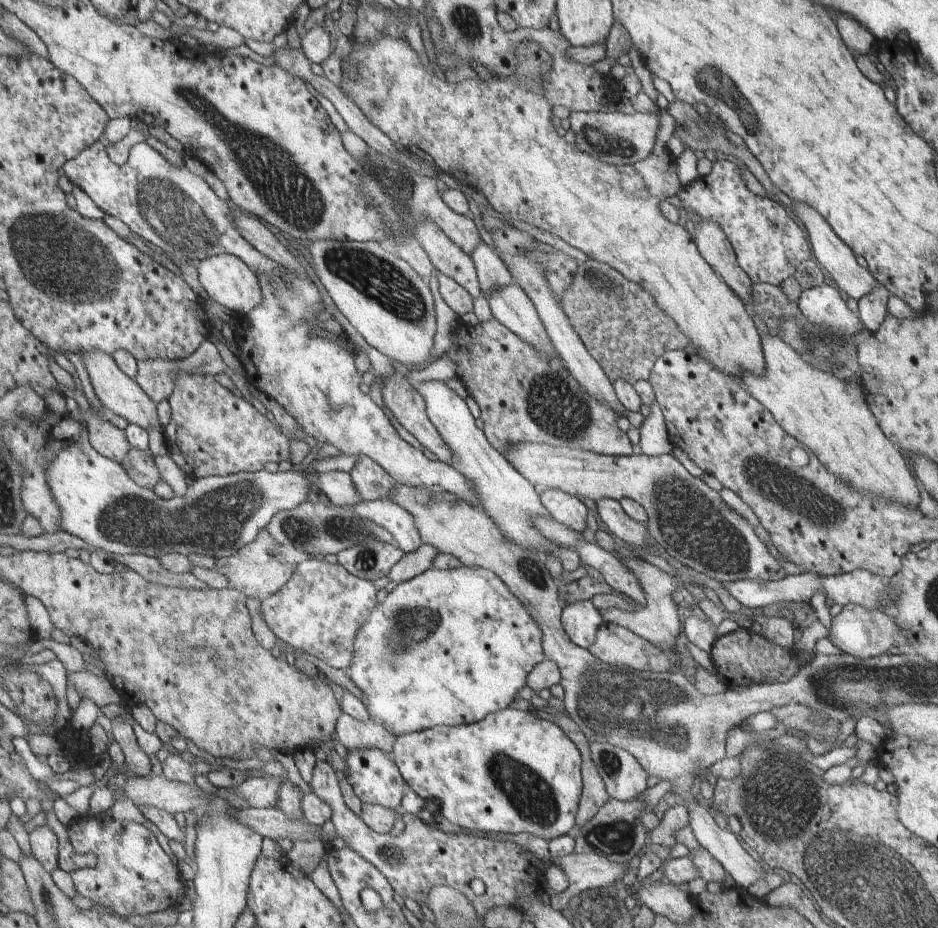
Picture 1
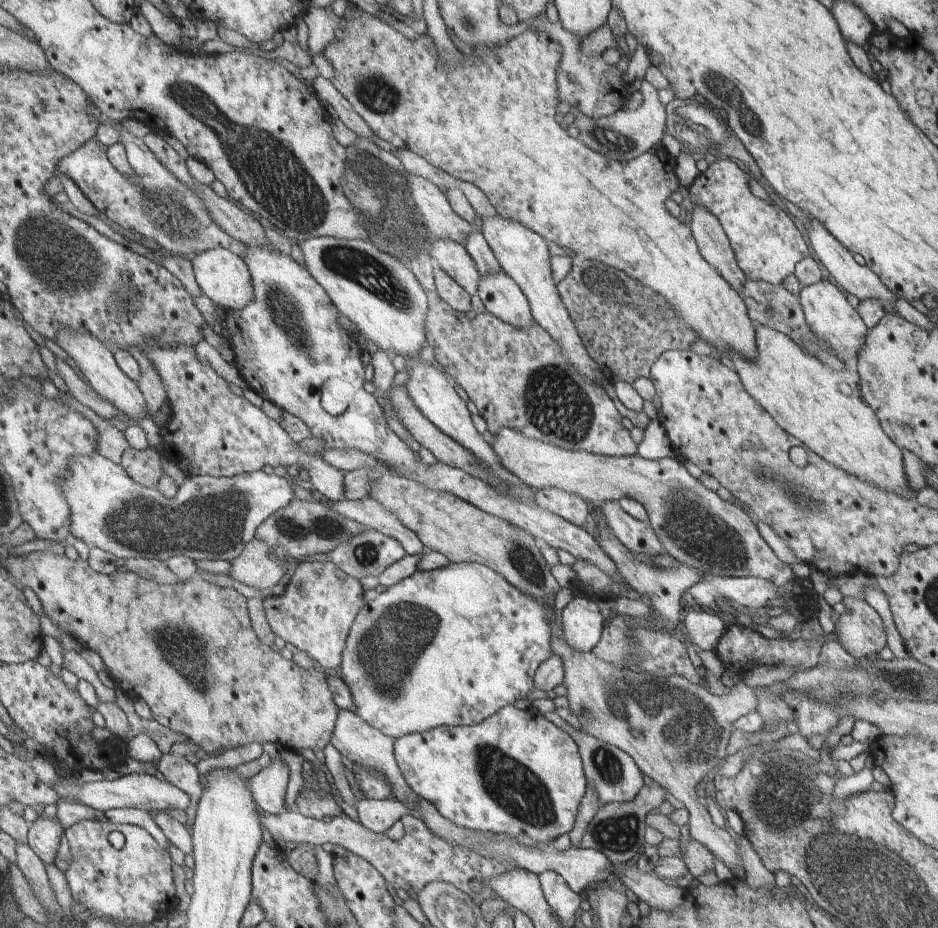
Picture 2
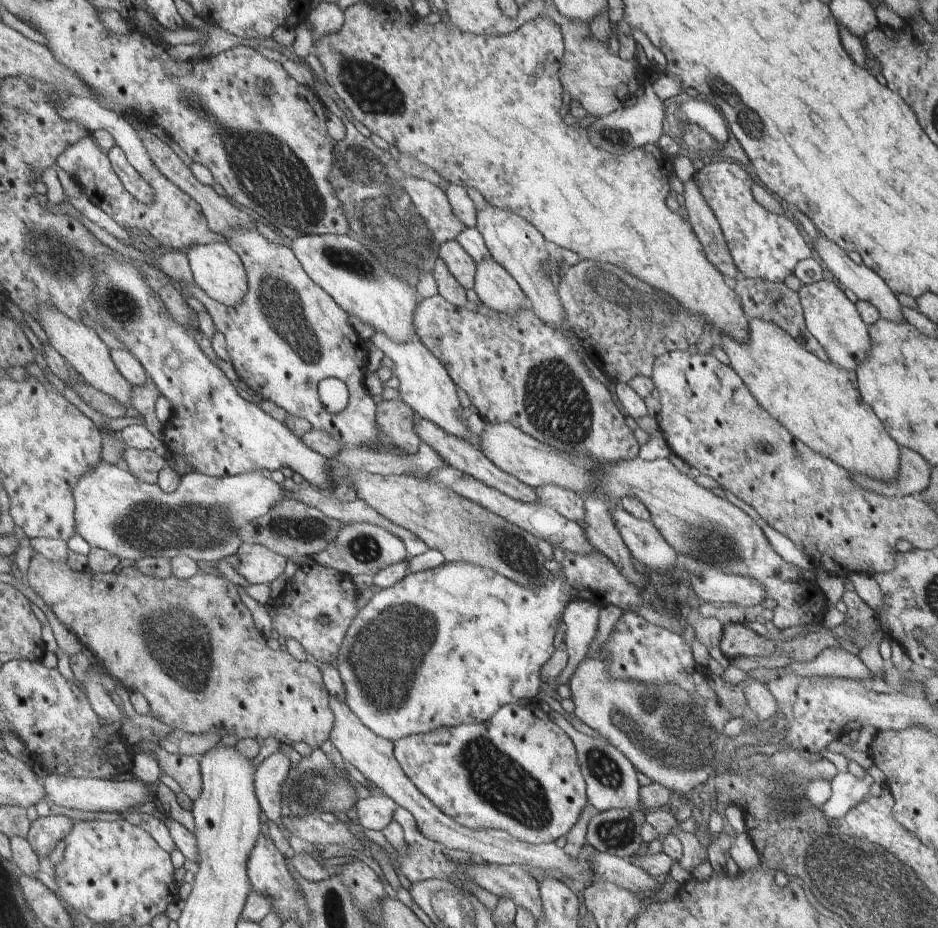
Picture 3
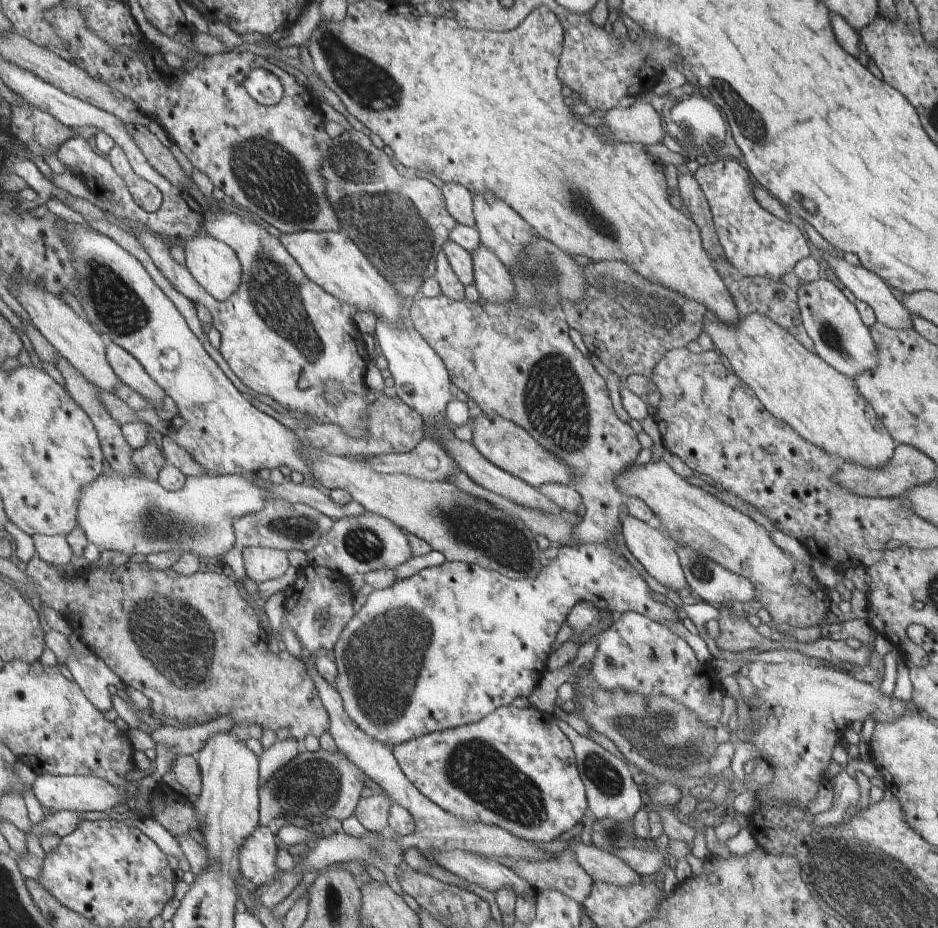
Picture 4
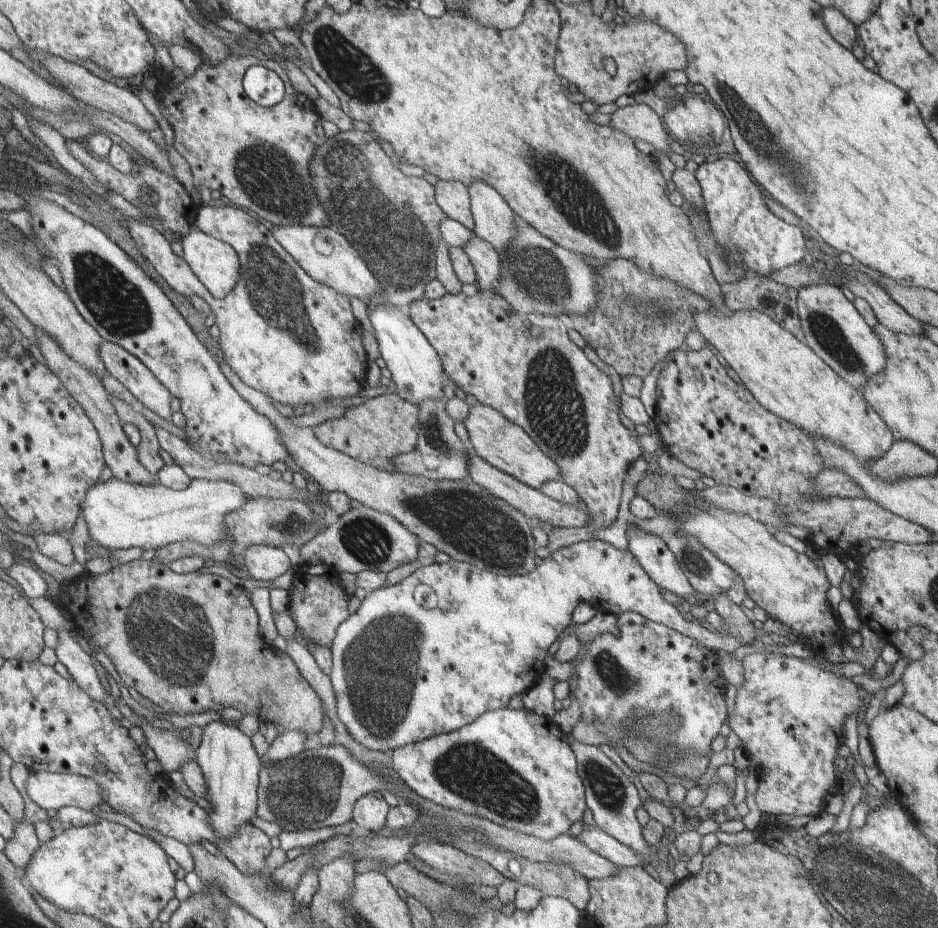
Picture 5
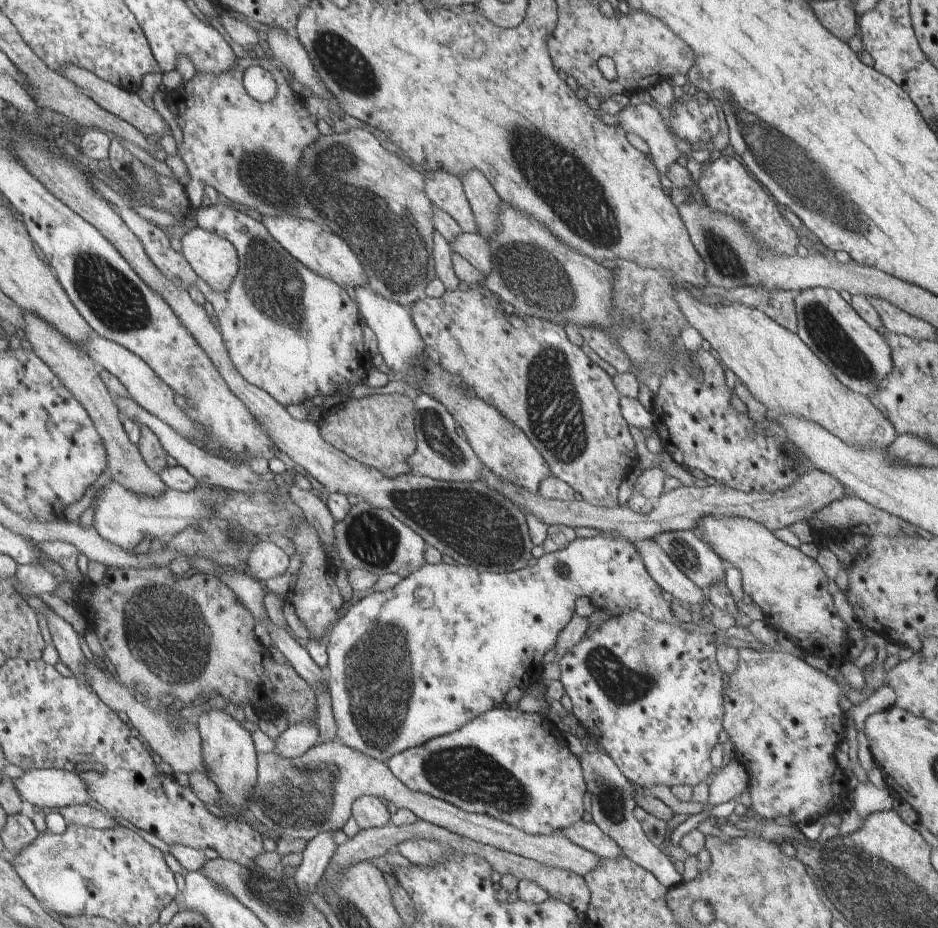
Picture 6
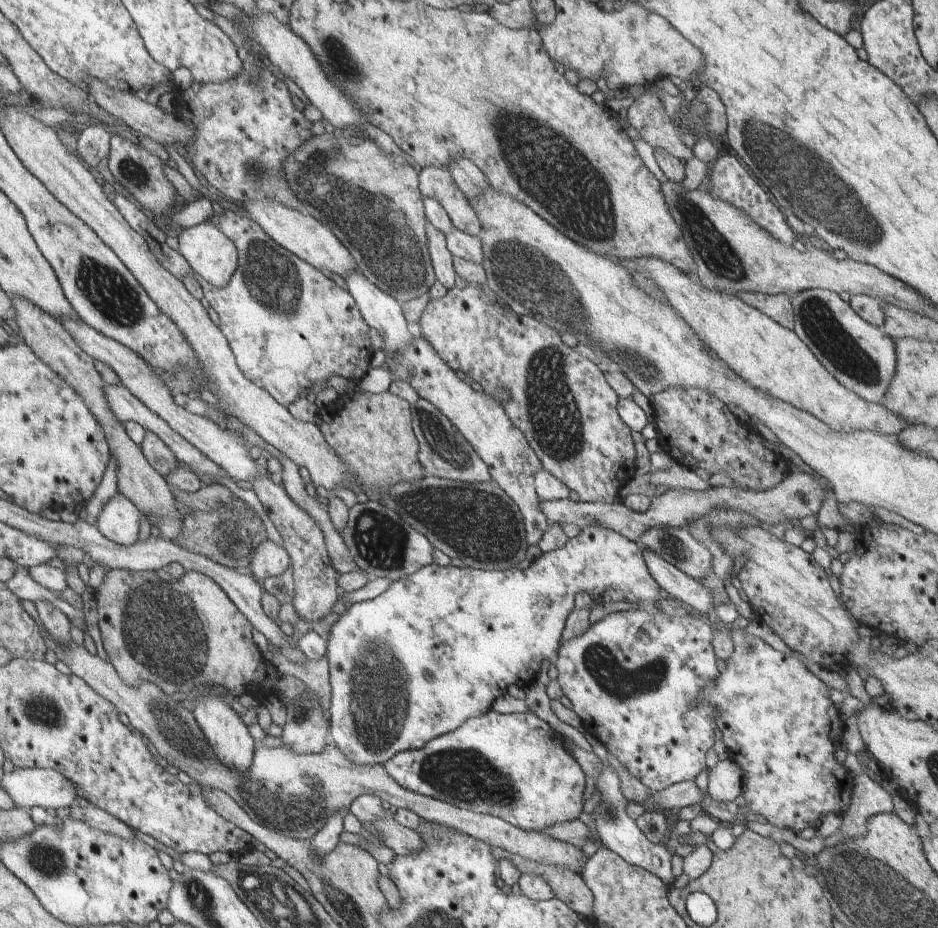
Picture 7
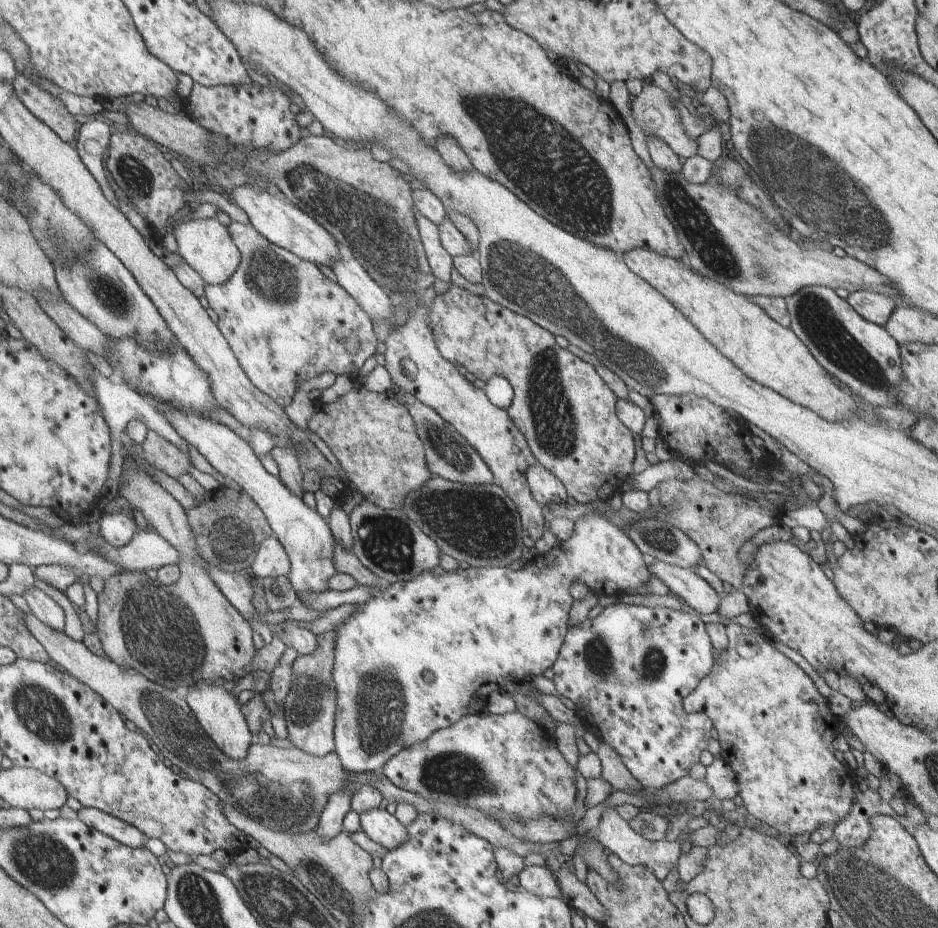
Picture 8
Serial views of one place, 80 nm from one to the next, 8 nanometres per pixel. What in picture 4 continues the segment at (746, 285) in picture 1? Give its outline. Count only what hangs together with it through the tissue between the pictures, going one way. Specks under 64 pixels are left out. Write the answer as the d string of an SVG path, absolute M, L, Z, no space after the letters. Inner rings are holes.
M689 173L679 174L678 190L684 206L690 212L690 218L699 228L701 243L707 250L711 260L713 262L718 262L718 259L726 260L708 201L698 181Z

